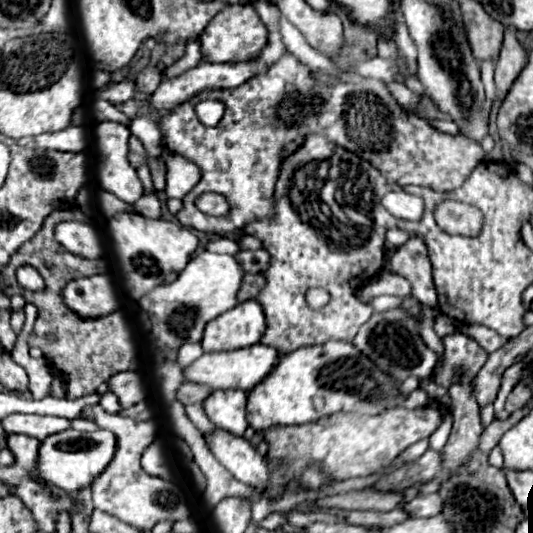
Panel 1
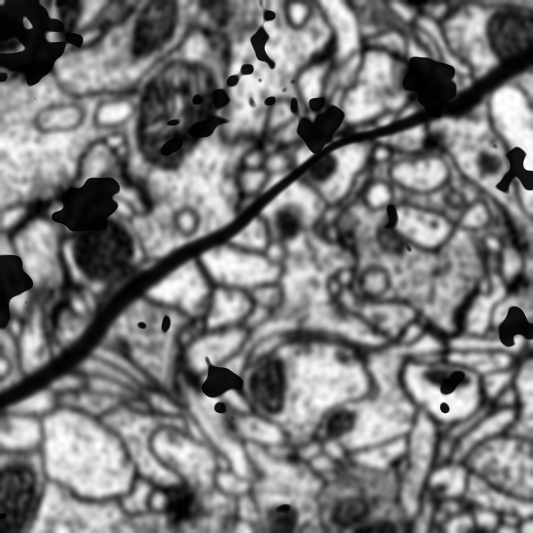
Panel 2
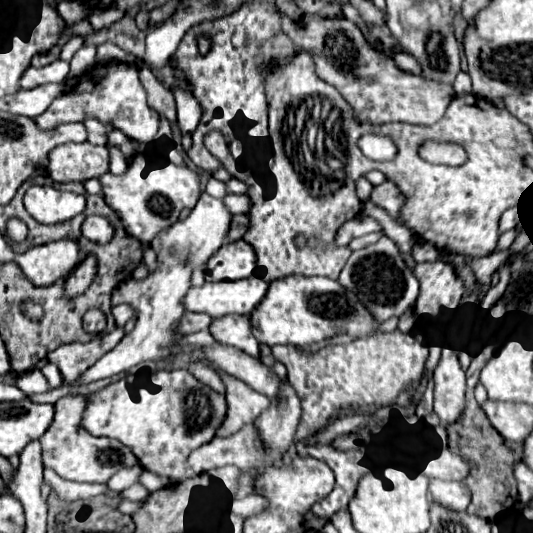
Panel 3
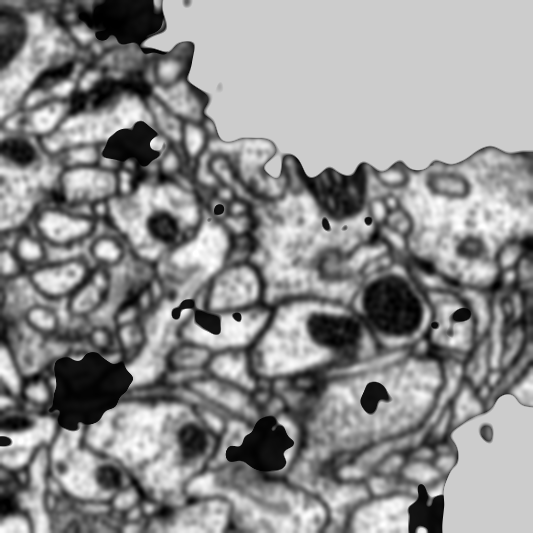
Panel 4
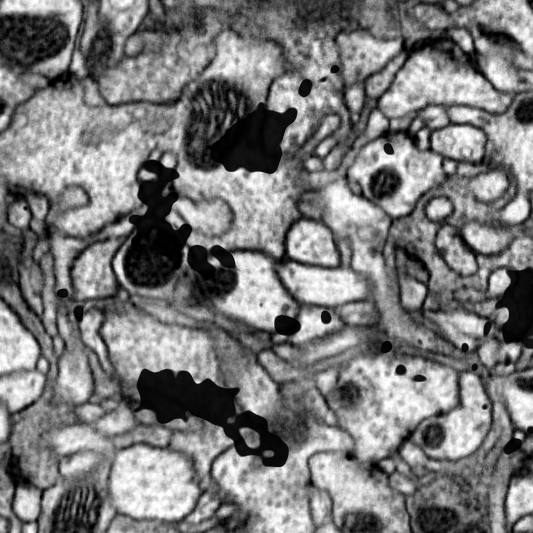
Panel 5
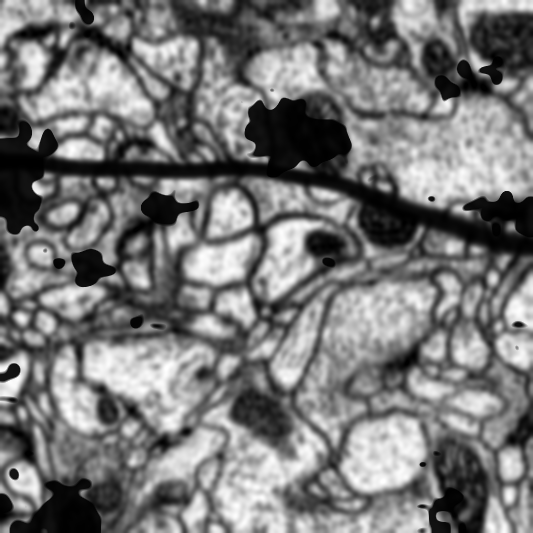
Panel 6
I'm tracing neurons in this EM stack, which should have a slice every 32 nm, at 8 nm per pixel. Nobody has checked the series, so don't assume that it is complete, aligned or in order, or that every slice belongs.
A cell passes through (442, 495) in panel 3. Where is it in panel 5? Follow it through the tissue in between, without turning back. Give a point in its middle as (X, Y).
(82, 462)

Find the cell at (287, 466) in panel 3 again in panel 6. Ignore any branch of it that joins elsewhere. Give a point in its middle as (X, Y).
(270, 453)

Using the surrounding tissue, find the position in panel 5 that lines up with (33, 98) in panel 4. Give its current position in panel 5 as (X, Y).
(516, 58)

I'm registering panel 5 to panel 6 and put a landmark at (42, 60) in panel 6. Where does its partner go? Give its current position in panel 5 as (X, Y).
(488, 61)

